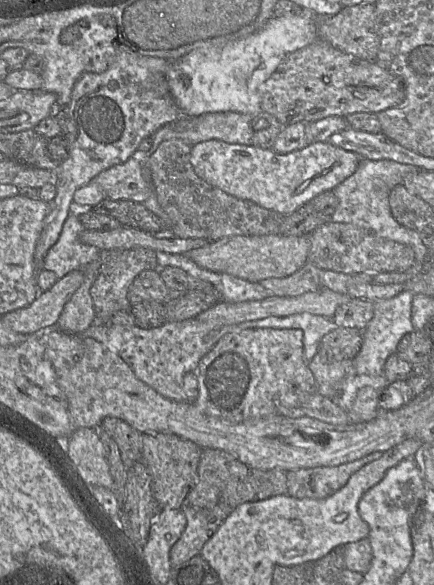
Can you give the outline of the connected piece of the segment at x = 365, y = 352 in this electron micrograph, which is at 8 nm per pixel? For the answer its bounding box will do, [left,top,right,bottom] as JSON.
[353,290,414,377]

